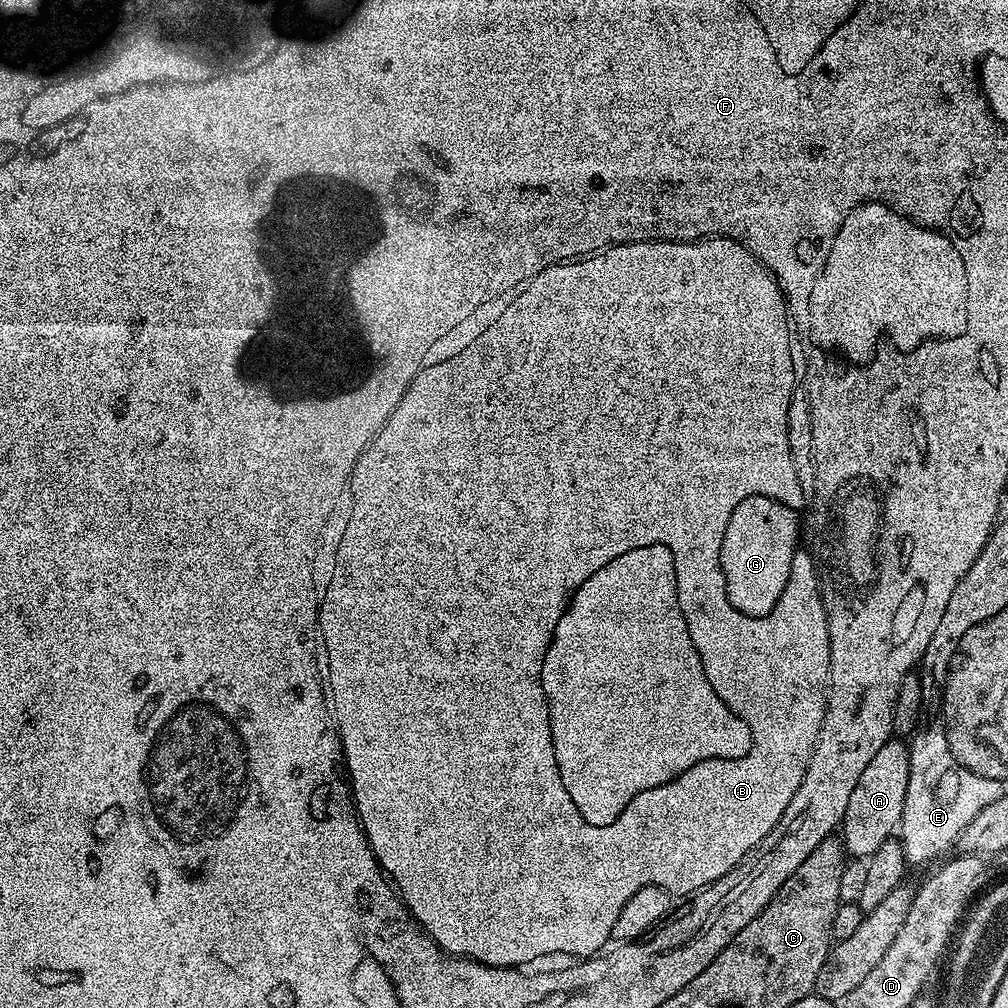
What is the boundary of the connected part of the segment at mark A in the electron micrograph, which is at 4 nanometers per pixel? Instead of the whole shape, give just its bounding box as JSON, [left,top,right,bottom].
[842,738,910,858]

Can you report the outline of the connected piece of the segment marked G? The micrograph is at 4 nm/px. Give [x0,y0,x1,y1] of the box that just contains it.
[722,495,801,615]

